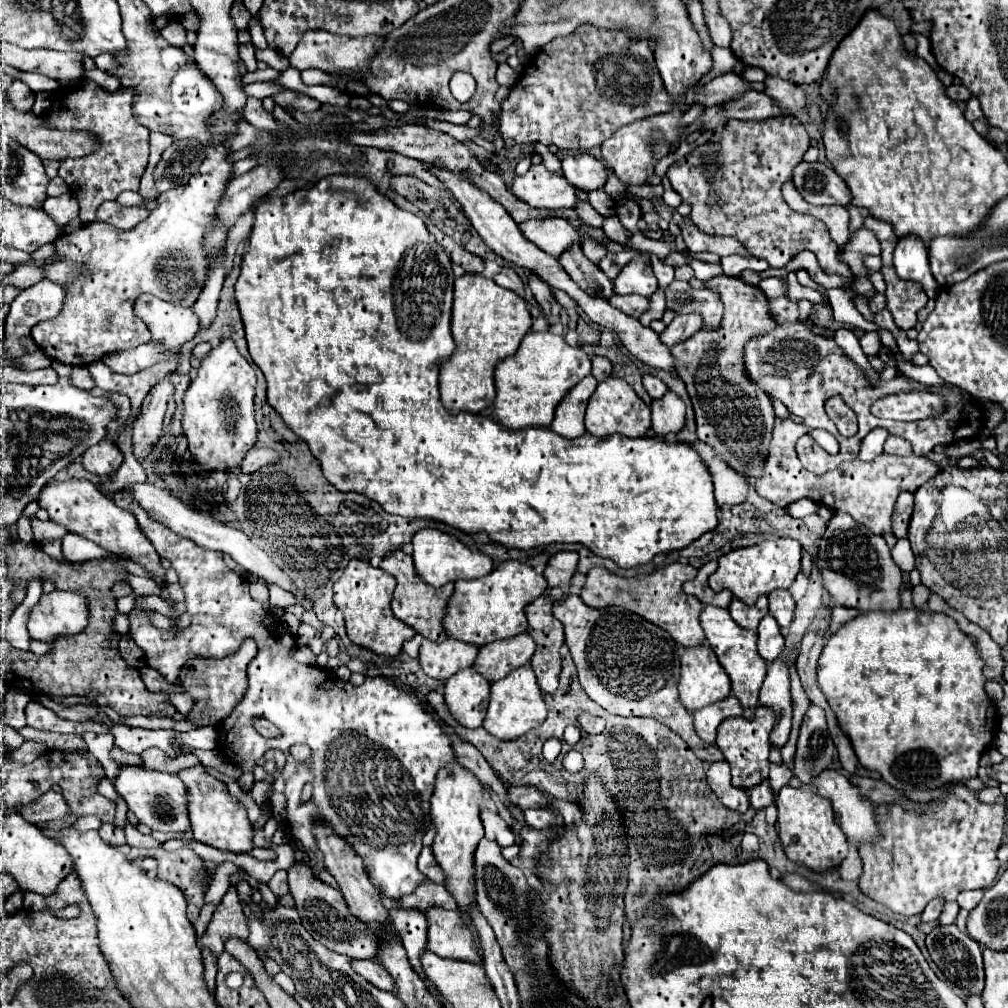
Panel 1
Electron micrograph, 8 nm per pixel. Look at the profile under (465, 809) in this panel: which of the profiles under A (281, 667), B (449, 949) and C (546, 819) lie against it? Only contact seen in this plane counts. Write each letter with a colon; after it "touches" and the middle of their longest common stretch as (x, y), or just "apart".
A: touches (434, 789)
B: touches (467, 925)
C: apart

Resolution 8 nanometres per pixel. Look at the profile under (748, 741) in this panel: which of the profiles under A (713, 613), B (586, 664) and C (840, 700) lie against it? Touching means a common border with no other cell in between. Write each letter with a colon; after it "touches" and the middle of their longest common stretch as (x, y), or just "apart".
A: touches (753, 716)
B: touches (720, 751)
C: apart

